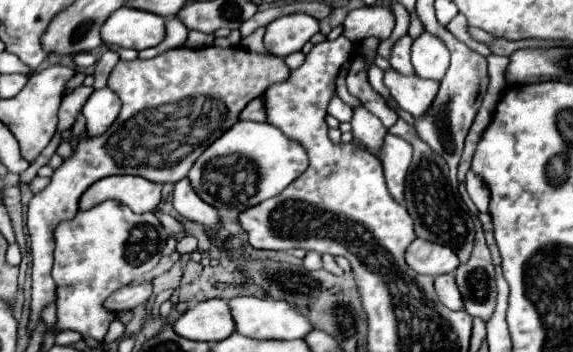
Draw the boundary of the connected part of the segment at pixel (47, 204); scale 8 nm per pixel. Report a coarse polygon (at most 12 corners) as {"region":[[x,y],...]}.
{"region":[[176,48],[120,60],[108,132],[28,204],[32,316],[56,300],[54,228],[116,174],[188,176],[282,58]]}

